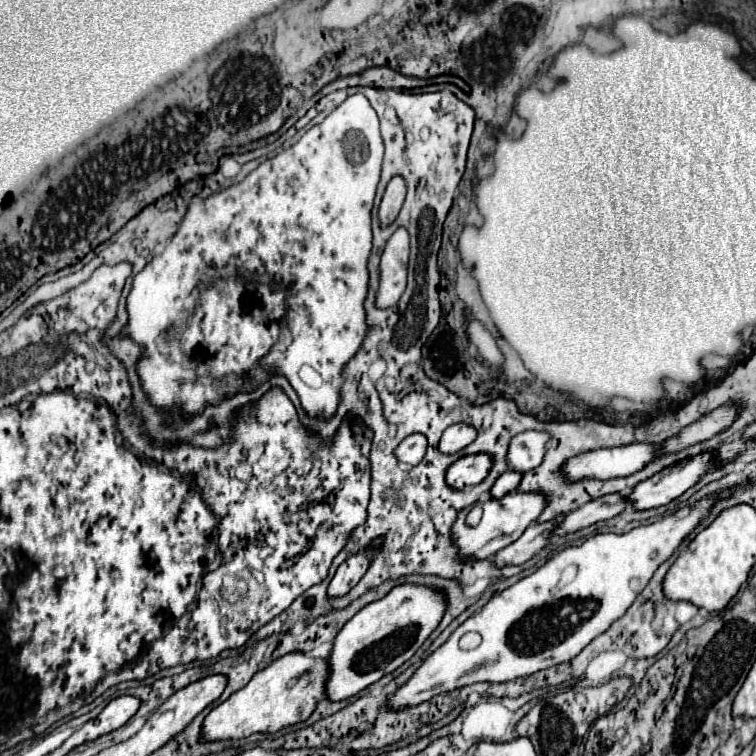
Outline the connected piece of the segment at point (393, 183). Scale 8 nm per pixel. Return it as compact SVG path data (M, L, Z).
M394 176L386 186L386 192L384 192L380 208L378 208L382 226L388 226L396 220L404 198L406 198L406 180L402 176Z

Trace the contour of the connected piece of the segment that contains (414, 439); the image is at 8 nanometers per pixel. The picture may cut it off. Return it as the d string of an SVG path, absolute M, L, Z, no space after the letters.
M412 434L408 438L404 438L398 448L396 448L396 458L404 464L410 464L410 466L416 466L424 454L426 454L426 436L424 434Z

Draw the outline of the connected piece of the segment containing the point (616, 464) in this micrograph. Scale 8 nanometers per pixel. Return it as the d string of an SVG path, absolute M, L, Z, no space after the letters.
M628 444L606 450L592 450L564 464L566 478L576 482L582 478L618 478L638 472L654 458L650 444Z

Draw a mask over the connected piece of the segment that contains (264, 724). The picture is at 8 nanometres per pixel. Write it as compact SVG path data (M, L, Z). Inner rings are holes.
M286 654L260 670L242 690L234 692L226 702L218 704L204 720L202 740L246 738L254 732L278 732L280 728L308 720L318 702L326 694L326 678L330 664L326 658L310 658L306 654ZM300 708L302 714L300 714Z

